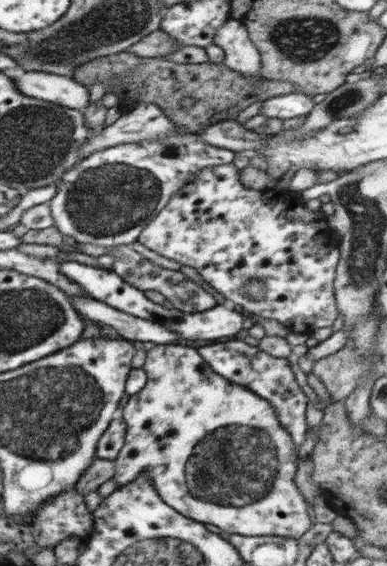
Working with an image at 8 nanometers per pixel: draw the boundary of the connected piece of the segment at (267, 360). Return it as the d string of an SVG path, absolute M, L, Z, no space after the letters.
M230 340L228 343L218 342L199 347L198 350L202 359L218 375L248 388L272 404L278 419L284 425L283 428L292 436L295 449L298 451L309 429L309 425L306 424L308 398L294 378L294 373L290 368L291 358L277 358L268 355L258 346L250 346L244 340Z

